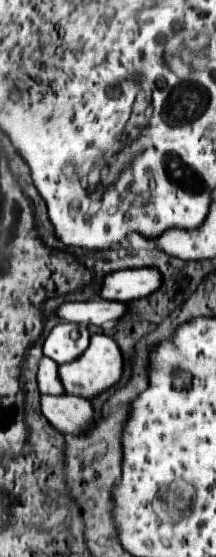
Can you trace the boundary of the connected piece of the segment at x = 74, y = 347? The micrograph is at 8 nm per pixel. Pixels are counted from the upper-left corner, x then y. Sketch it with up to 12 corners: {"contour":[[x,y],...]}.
{"contour":[[59,323],[45,339],[45,357],[61,363],[79,359],[89,347],[89,331],[71,339],[75,323]]}

